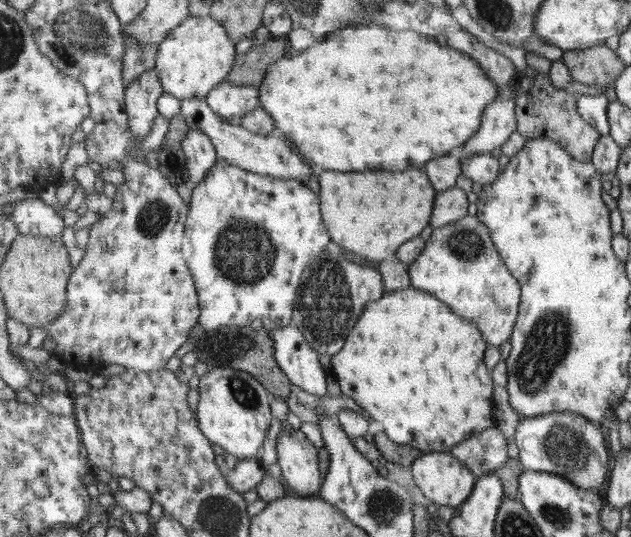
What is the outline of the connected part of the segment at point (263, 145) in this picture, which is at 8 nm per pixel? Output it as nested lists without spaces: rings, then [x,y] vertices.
[[[194,98],[181,101],[179,114],[182,115],[188,127],[199,127],[203,129],[213,145],[215,145],[221,158],[226,159],[230,164],[241,166],[241,168],[263,175],[271,175],[285,180],[299,180],[307,183],[310,175],[313,175],[311,165],[301,160],[297,151],[283,139],[280,134],[256,134],[243,127],[239,121],[228,121],[222,118],[215,110],[211,109],[207,100]]]

